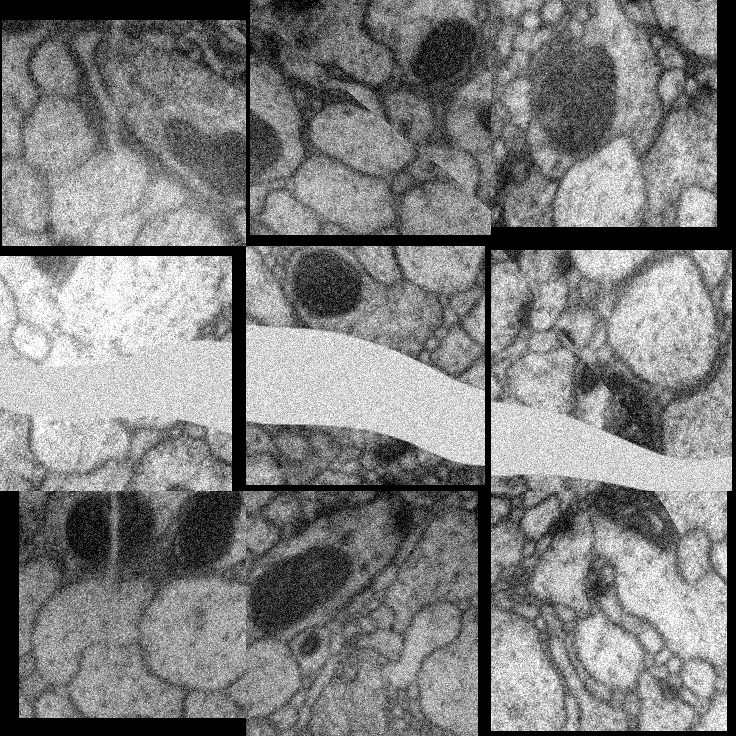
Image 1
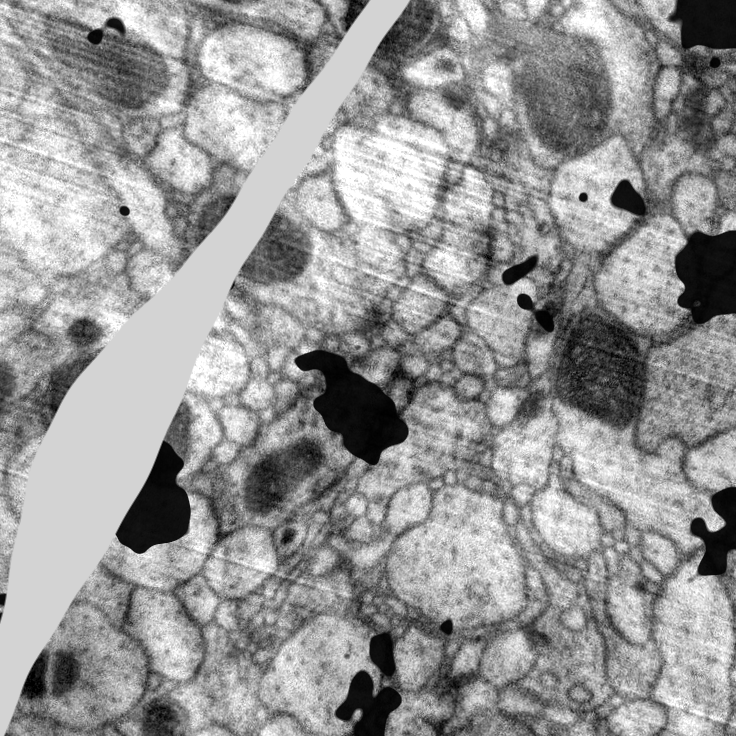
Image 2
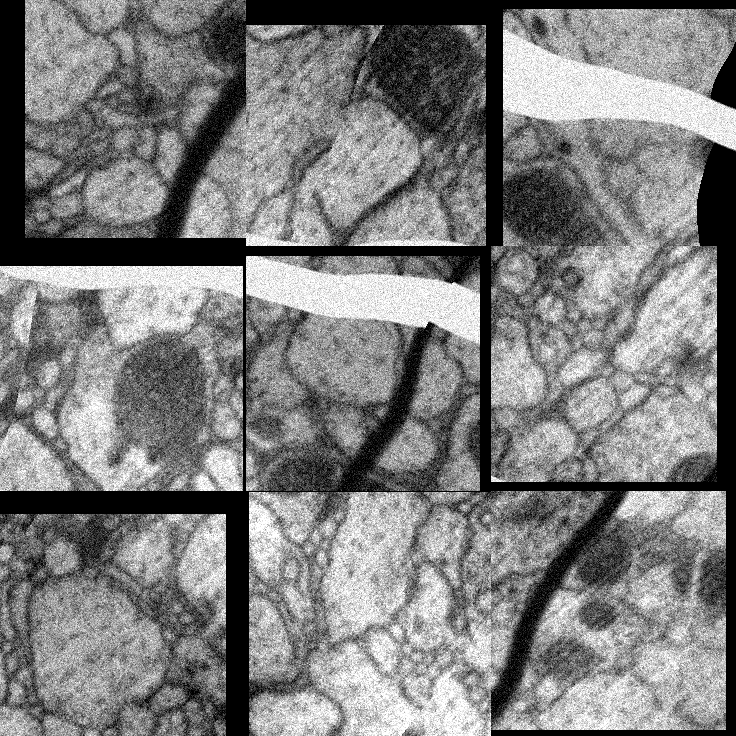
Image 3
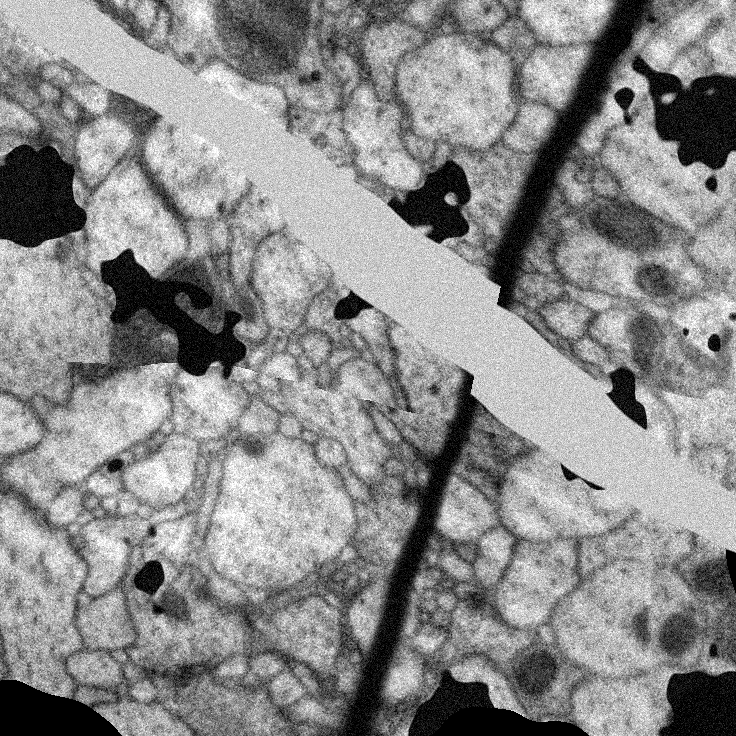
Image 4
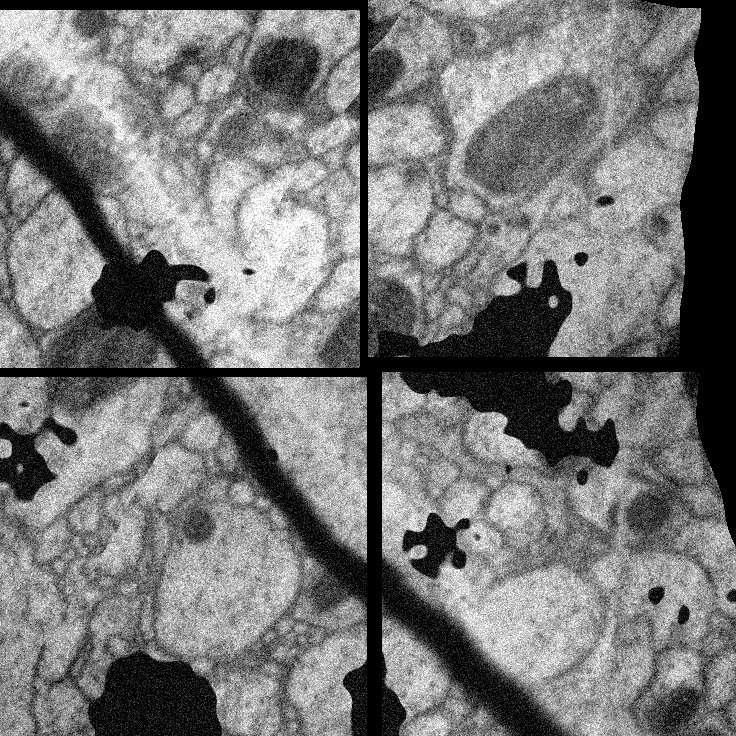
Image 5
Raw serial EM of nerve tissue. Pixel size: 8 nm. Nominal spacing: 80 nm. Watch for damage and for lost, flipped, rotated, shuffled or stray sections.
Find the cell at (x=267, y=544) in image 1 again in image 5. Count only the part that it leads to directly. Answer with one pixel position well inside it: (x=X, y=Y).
(x=462, y=500)

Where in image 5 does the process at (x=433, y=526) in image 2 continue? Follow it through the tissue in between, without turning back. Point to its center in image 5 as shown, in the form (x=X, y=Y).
(x=224, y=582)

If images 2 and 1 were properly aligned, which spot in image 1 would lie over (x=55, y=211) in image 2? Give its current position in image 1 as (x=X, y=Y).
(x=150, y=303)

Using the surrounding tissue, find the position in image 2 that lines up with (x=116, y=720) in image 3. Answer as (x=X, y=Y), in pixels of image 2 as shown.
(x=428, y=498)

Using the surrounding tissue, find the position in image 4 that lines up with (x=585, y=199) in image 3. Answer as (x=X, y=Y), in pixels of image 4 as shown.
(x=651, y=28)

